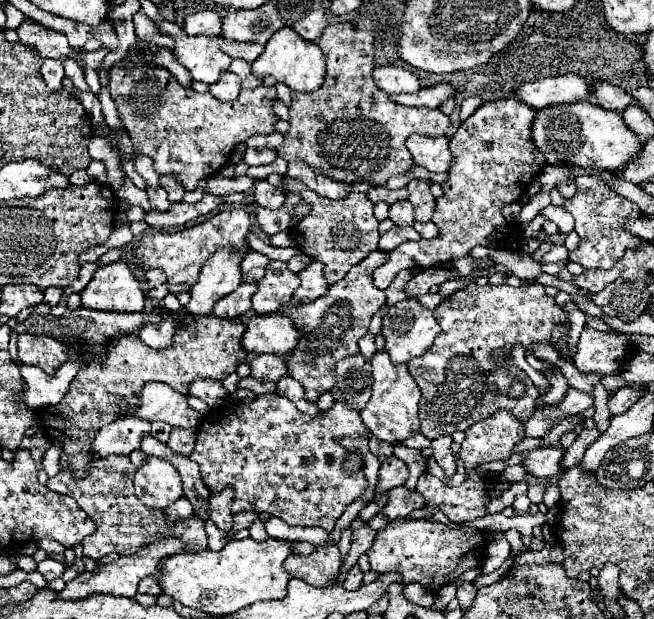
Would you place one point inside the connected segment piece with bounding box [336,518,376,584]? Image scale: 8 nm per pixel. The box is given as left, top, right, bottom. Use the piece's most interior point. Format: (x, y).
(363, 536)

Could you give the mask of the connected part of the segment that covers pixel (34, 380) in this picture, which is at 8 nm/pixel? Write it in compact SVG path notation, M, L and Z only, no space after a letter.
M84 354L71 355L68 360L60 366L56 376L46 376L40 368L21 365L20 376L24 378L26 390L22 392L22 400L28 404L28 408L40 408L40 406L52 406L58 404L64 394L68 392L68 386L80 366L85 362Z

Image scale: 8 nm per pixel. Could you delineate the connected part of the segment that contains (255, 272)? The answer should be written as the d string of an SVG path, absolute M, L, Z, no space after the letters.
M248 252L246 258L242 260L242 278L244 280L260 280L266 272L270 258L260 254L260 252Z

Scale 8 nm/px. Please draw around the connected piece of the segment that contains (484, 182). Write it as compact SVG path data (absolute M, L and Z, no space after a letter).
M504 98L504 100L494 100L484 106L480 106L466 122L460 124L458 132L450 140L450 152L452 152L452 164L448 170L448 180L442 184L444 196L436 200L436 212L432 214L432 222L438 224L440 236L436 240L418 240L418 242L404 242L398 248L390 252L390 258L384 266L380 266L374 272L374 286L380 290L386 290L394 276L400 270L412 270L412 268L430 268L430 266L440 266L454 262L458 258L468 256L468 252L474 246L494 246L488 242L488 236L496 230L508 228L508 222L502 216L502 206L516 202L526 186L534 180L534 176L542 170L546 164L546 158L536 152L536 146L532 142L532 124L536 118L536 110L528 106L522 100L516 98Z

